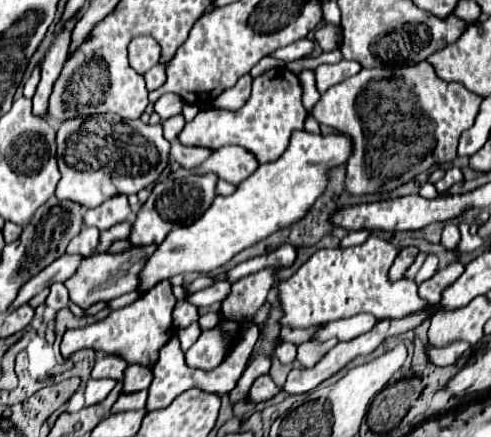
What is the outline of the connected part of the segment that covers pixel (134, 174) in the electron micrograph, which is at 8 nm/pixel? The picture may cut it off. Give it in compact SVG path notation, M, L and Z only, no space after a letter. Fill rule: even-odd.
M111 113L69 119L57 131L57 161L63 175L57 197L77 201L83 207L97 207L111 195L139 193L167 167L169 147L161 123L145 125L141 119L125 121Z

